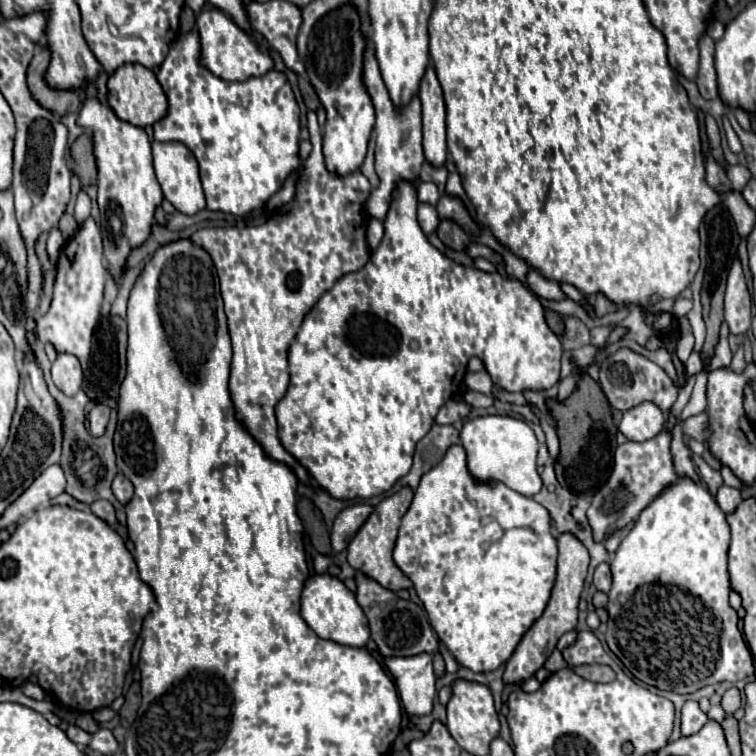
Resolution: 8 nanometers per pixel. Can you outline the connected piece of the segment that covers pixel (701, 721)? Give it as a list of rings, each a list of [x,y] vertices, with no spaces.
[[[693,700],[685,702],[685,706],[681,710],[681,734],[689,736],[689,734],[699,732],[707,724],[707,720],[709,720],[707,714],[699,708],[697,702],[693,702]]]

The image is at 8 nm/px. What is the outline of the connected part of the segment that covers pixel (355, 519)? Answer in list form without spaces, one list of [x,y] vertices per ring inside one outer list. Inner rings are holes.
[[[355,504],[355,506],[347,506],[333,524],[331,530],[331,546],[333,546],[333,554],[341,552],[343,548],[347,548],[347,544],[351,542],[351,538],[359,532],[359,528],[363,526],[363,522],[369,518],[373,506],[369,504]]]

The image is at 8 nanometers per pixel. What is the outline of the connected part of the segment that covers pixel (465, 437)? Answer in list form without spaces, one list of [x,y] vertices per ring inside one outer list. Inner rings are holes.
[[[499,414],[479,416],[463,424],[459,438],[467,452],[467,466],[473,478],[481,482],[499,480],[523,496],[533,496],[541,490],[541,476],[537,474],[537,438],[527,422]]]

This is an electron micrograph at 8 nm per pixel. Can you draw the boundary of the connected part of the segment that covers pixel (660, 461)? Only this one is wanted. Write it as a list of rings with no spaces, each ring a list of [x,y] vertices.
[[[661,432],[647,442],[625,442],[617,448],[615,470],[611,470],[607,482],[595,492],[595,496],[591,500],[591,506],[587,510],[587,520],[589,520],[589,526],[593,530],[593,538],[597,542],[605,542],[617,530],[629,532],[635,526],[635,520],[641,514],[641,510],[645,510],[645,506],[649,506],[667,486],[671,486],[679,480],[679,474],[675,472],[675,466],[673,466],[673,454],[671,454],[669,444],[671,444],[671,436],[667,432]]]

